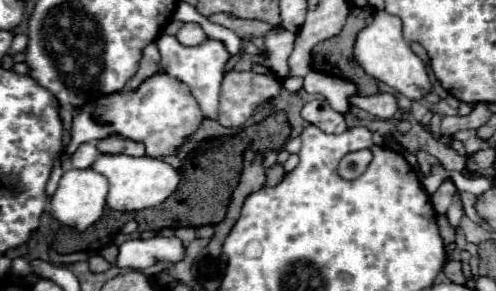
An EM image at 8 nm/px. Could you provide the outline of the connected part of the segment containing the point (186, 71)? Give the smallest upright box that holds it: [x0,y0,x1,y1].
[153,34,229,120]

